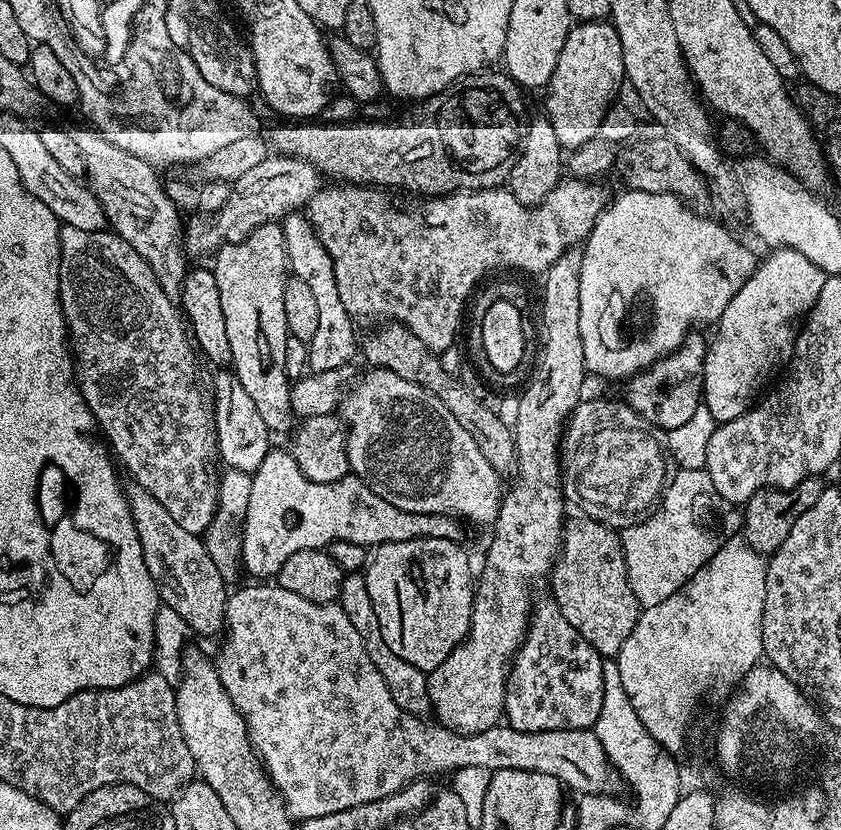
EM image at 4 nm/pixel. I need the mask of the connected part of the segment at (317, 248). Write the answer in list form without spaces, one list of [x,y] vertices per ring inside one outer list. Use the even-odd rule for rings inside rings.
[[[295,210],[288,213],[282,223],[291,275],[302,278],[310,285],[318,306],[318,326],[314,329],[314,338],[307,341],[307,367],[314,372],[343,368],[355,352],[357,355],[358,336],[356,340],[355,326],[357,325],[346,310],[346,306],[342,306],[342,297],[338,295],[338,282],[334,278],[334,262],[303,211]]]

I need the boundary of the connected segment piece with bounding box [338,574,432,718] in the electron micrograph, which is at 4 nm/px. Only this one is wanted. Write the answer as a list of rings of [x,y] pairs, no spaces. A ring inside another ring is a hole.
[[[345,575],[338,603],[340,609],[346,614],[346,618],[350,618],[350,622],[354,622],[354,630],[358,630],[358,634],[370,654],[370,662],[374,662],[374,666],[378,666],[378,674],[382,674],[382,678],[390,690],[390,698],[394,698],[394,702],[398,702],[402,711],[417,718],[423,717],[424,711],[428,712],[432,707],[428,693],[428,677],[418,666],[410,666],[410,662],[406,662],[406,658],[398,658],[398,654],[394,654],[394,650],[390,650],[390,646],[386,646],[386,638],[382,638],[382,626],[378,626],[378,614],[374,614],[374,602],[370,602],[370,590],[366,590],[363,575]]]

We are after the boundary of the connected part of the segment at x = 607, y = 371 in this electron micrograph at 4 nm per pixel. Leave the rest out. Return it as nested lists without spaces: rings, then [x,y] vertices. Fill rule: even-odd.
[[[624,190],[620,197],[609,203],[606,211],[600,215],[598,222],[593,226],[592,232],[582,245],[582,278],[578,282],[578,330],[582,330],[582,346],[584,347],[584,367],[589,373],[596,376],[605,376],[608,380],[627,381],[640,372],[647,370],[654,362],[663,356],[668,356],[680,348],[682,343],[693,331],[696,324],[715,325],[720,315],[726,310],[730,298],[742,290],[742,286],[756,272],[758,256],[755,256],[744,244],[739,244],[722,225],[721,221],[707,220],[699,216],[685,201],[678,196],[662,194],[661,192],[638,192]]]

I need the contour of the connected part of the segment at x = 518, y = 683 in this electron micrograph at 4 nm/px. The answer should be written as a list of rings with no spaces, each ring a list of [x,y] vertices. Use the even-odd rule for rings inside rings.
[[[537,599],[528,621],[528,634],[508,669],[508,693],[504,703],[507,727],[527,732],[595,729],[602,712],[605,661],[605,657],[594,650],[594,646],[590,646],[590,642],[586,642],[586,638],[582,638],[580,632],[570,626],[570,622],[566,622],[566,618],[562,618],[562,610],[558,610],[555,600]]]

